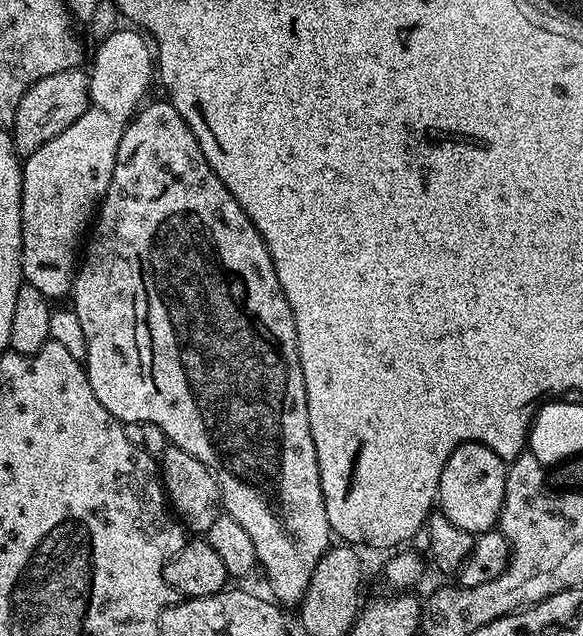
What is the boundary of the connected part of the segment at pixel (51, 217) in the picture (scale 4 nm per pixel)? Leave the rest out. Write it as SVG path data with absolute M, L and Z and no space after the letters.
M139 30L112 31L96 47L96 56L92 59L88 85L88 111L70 125L70 129L62 129L58 137L50 137L50 141L27 156L23 160L22 170L22 269L23 282L34 285L38 293L42 293L49 301L57 301L69 294L72 282L76 280L78 270L78 252L82 247L80 234L89 230L98 204L110 189L110 177L114 177L114 161L118 157L118 145L122 141L122 133L138 108L145 102L144 94L148 91L152 79L154 83L154 51L149 40Z

